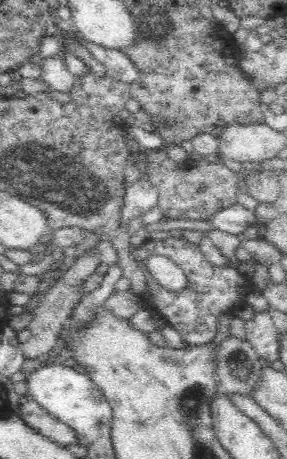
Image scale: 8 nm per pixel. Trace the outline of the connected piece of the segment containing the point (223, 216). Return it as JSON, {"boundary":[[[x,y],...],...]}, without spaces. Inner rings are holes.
{"boundary":[[[240,201],[226,209],[221,209],[215,216],[208,218],[206,221],[208,224],[211,224],[214,229],[235,236],[239,233],[244,233],[248,227],[255,226],[256,231],[261,231],[257,227],[255,211],[244,208]]]}

